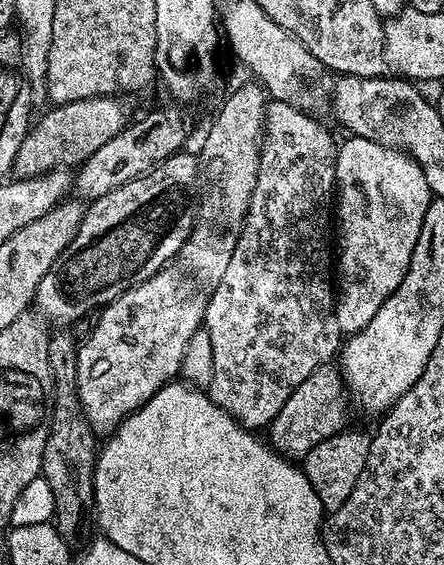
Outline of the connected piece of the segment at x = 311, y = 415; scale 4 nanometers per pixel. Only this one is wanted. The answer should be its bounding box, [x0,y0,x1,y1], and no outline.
[267,361,351,460]

